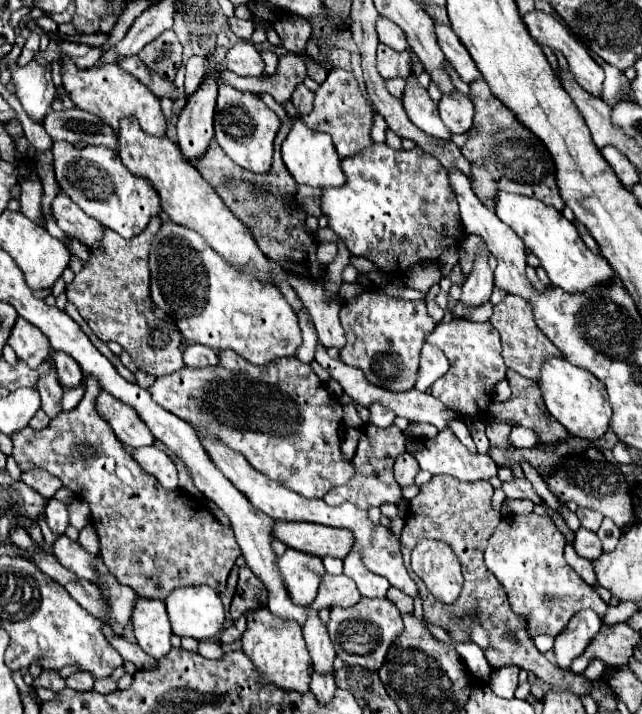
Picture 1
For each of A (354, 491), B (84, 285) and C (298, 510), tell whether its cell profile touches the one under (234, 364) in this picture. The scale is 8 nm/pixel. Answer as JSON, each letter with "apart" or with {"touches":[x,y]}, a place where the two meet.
{"A":{"touches":[343,483]},"B":{"touches":[170,373]},"C":{"touches":[257,469]}}

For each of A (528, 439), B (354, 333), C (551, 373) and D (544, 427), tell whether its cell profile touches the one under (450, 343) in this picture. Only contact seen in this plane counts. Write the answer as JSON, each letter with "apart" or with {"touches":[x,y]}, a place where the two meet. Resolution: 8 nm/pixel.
{"A":"apart","B":{"touches":[430,332]},"C":"apart","D":{"touches":[490,408]}}

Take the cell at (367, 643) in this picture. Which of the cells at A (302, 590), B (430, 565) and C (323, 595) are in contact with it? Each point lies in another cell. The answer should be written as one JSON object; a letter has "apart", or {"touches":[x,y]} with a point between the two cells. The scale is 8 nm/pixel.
{"A":"apart","B":"apart","C":{"touches":[346,606]}}

